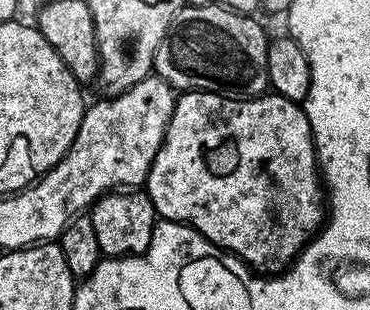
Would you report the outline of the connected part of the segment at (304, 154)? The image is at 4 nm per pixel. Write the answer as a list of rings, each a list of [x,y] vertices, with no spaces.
[[[187,90],[178,97],[171,120],[167,124],[165,142],[159,148],[149,169],[147,193],[151,204],[162,219],[171,222],[184,222],[193,227],[207,240],[214,242],[221,250],[227,250],[241,259],[246,266],[265,276],[282,273],[309,245],[311,239],[321,229],[327,218],[327,198],[323,193],[323,178],[319,173],[317,147],[313,144],[313,129],[304,109],[298,103],[287,100],[281,94],[266,92],[260,96],[226,96],[213,94],[209,90]]]

